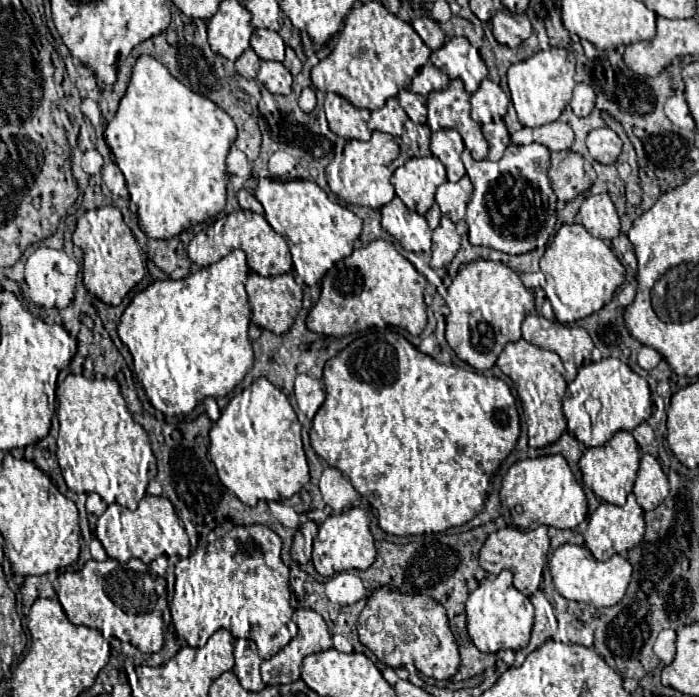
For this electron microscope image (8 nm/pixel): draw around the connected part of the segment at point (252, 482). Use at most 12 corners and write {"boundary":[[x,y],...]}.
{"boundary":[[265,377],[229,401],[209,457],[245,505],[309,481],[297,415]]}

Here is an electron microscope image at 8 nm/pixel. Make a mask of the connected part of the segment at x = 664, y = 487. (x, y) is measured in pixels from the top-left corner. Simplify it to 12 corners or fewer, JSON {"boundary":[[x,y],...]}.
{"boundary":[[653,455],[641,457],[633,493],[643,511],[669,495],[669,481]]}

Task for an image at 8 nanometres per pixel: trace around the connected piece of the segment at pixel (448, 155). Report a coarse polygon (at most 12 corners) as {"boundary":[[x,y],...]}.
{"boundary":[[455,129],[431,133],[431,153],[451,183],[465,175],[463,139]]}

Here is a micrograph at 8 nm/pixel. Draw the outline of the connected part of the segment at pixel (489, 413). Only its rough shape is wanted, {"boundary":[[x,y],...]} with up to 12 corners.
{"boundary":[[395,331],[323,369],[311,447],[391,535],[471,521],[505,381]]}

